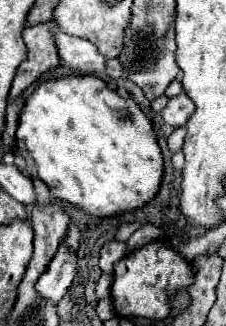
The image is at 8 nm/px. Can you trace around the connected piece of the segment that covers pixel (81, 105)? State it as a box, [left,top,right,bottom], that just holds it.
[16,76,162,214]

